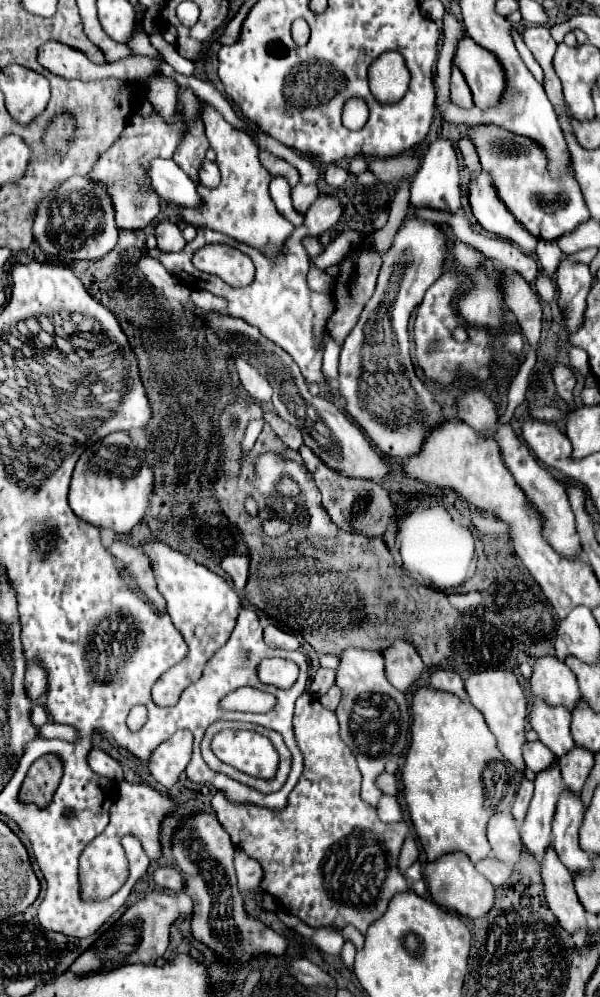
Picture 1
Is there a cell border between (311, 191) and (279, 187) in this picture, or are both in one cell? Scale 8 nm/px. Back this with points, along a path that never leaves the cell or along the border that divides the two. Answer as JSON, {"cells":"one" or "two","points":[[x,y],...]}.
{"cells":"two","points":[[292,188],[291,199],[293,207],[296,209],[296,212],[298,214],[305,216]]}

